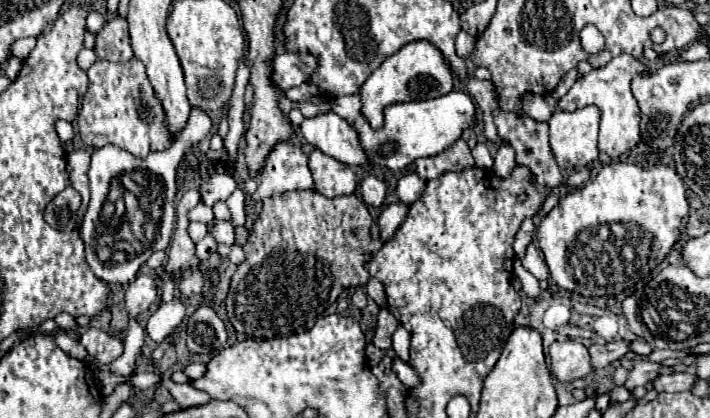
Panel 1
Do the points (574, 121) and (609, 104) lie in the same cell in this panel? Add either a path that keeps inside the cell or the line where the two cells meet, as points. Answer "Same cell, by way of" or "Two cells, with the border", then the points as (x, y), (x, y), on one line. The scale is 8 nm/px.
Two cells, with the border (557, 109), (573, 112), (579, 110), (580, 108), (585, 108), (587, 105), (596, 105), (600, 109), (601, 123), (599, 125), (599, 151), (601, 154)

